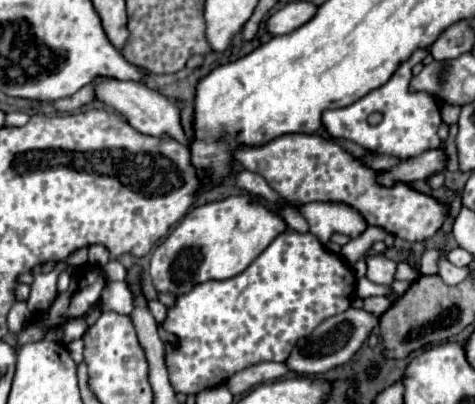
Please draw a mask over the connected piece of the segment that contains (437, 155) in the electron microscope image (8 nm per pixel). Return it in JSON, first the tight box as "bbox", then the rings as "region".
{"bbox":[378,148,448,186],"region":[[[434,148],[428,152],[422,152],[420,156],[412,158],[412,160],[404,160],[398,166],[386,170],[378,180],[384,186],[392,186],[394,180],[402,180],[402,182],[414,182],[414,180],[422,180],[428,178],[440,170],[444,170],[448,164],[448,156],[444,152],[444,148]]]}

